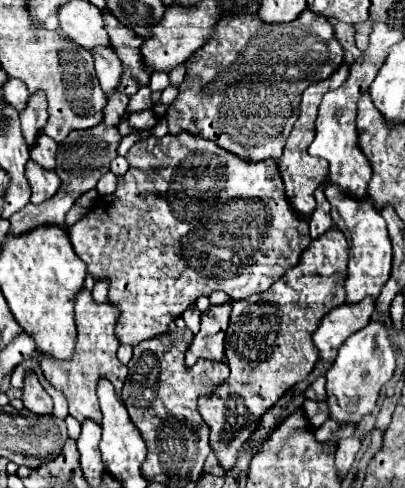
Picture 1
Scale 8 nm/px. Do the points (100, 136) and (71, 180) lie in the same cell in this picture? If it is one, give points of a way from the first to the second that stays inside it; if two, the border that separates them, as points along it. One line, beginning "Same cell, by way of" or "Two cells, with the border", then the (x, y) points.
Same cell, by way of (88, 157)

